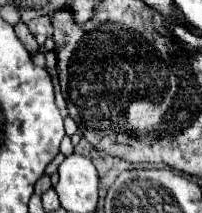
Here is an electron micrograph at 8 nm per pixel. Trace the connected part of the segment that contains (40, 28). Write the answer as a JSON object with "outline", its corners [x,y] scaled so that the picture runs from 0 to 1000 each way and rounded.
{"outline":[[[243,75],[183,85],[183,94],[173,94],[173,122],[144,122],[144,141],[163,150],[183,207],[213,216],[213,197],[262,160],[262,131],[252,131],[252,103],[243,103]]]}

